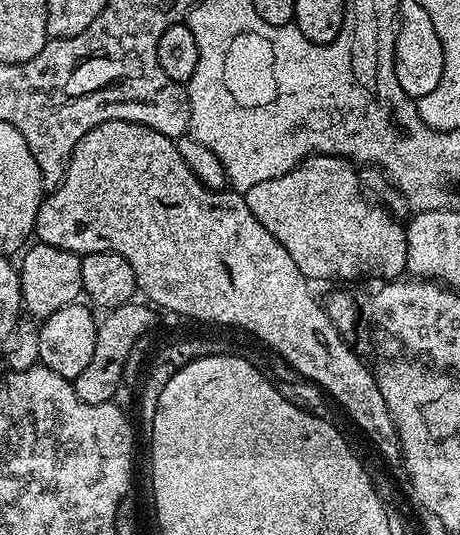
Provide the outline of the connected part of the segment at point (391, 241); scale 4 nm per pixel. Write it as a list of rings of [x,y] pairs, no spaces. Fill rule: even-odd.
[[[315,153],[291,171],[244,190],[251,215],[283,243],[283,251],[295,259],[295,267],[299,267],[310,282],[384,283],[400,278],[407,270],[405,225],[385,206],[365,206],[359,201],[355,187],[361,184],[361,177],[357,169],[346,157]],[[345,205],[361,213],[361,223],[345,223]]]

